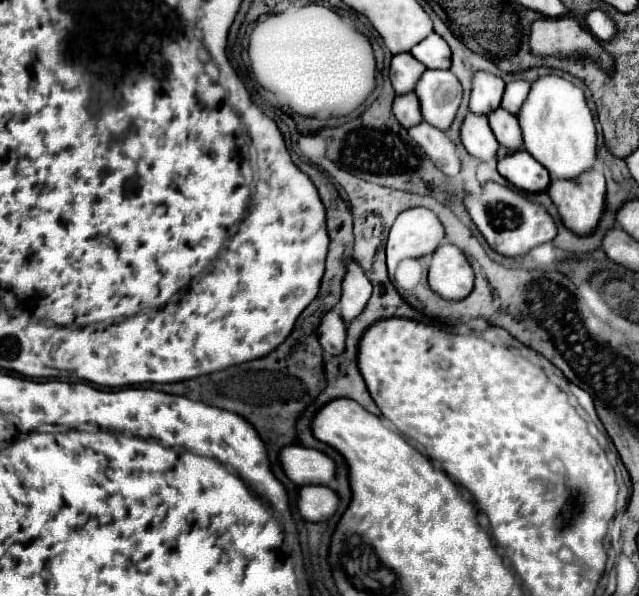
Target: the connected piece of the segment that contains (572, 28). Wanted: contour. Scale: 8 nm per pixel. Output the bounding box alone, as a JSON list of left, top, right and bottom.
[531,17,613,73]

